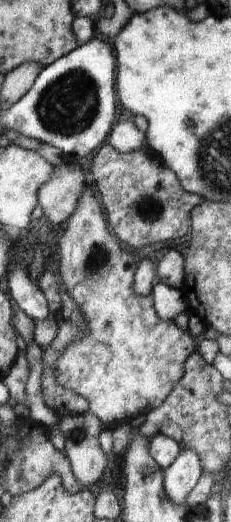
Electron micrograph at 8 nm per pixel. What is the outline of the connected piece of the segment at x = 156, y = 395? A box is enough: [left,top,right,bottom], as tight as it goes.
[54,188,195,428]

